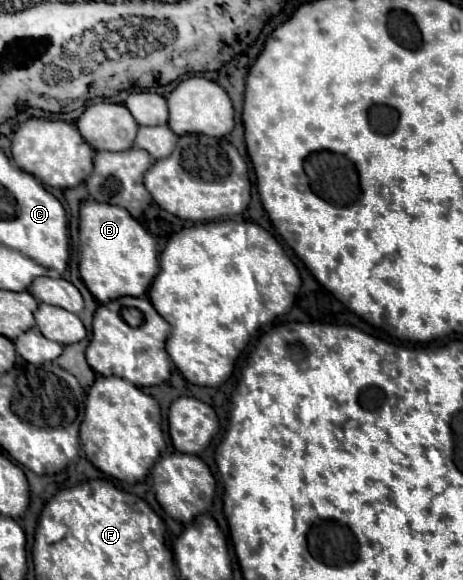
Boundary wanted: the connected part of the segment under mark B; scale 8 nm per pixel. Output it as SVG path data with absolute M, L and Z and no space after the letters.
M84 201L80 207L79 239L80 277L98 303L108 303L126 295L146 295L150 281L159 271L156 238L130 217L126 209Z

